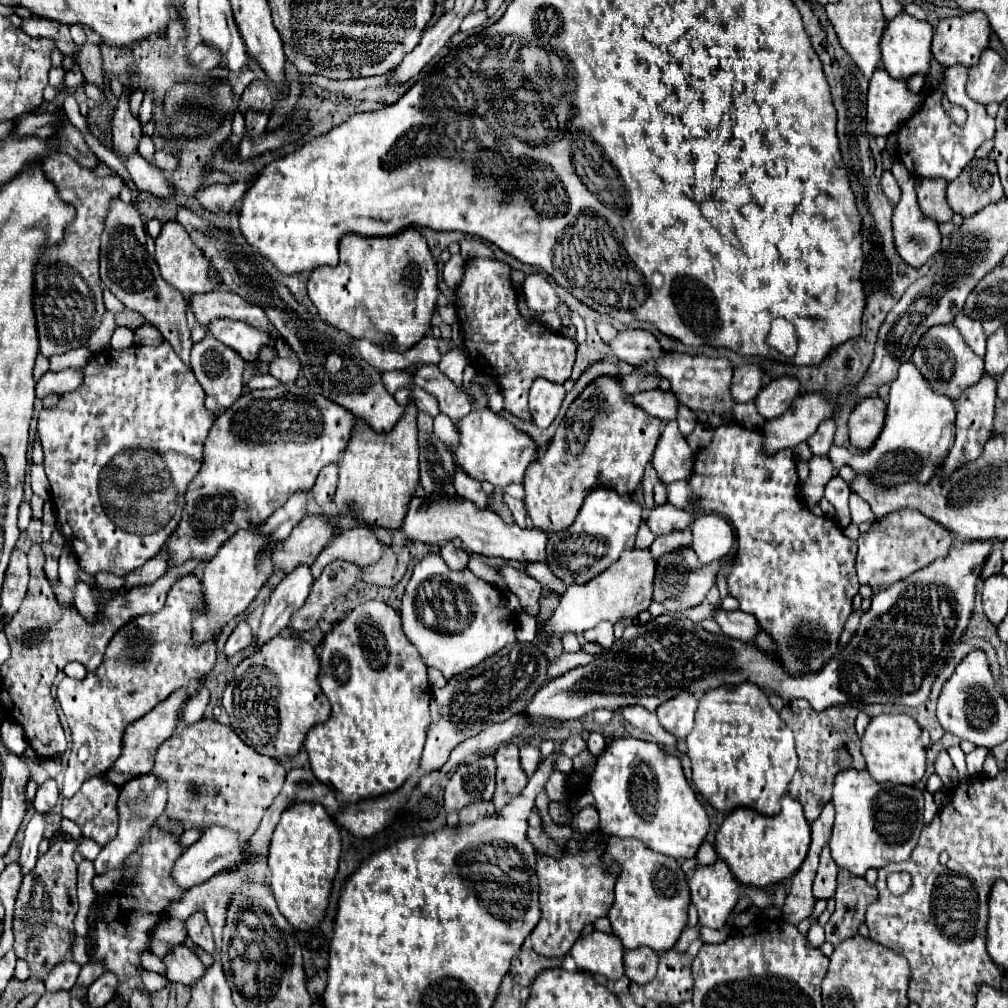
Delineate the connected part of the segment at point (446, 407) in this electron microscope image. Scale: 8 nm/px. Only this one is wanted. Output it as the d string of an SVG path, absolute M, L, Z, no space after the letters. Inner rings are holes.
M417 366L409 378L413 380L413 384L421 386L431 396L435 396L439 410L451 420L459 420L469 414L471 404L467 394L459 386L455 386L445 374L441 374L437 366Z

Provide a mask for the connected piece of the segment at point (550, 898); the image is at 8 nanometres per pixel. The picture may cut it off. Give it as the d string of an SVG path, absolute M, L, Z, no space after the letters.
M605 838L597 842L597 846L589 852L567 854L563 852L559 858L555 856L539 856L537 874L541 882L541 922L531 934L533 950L543 956L565 956L575 940L581 936L585 924L595 922L597 918L607 916L607 910L613 902L613 886L619 876L617 864L601 864L605 854Z

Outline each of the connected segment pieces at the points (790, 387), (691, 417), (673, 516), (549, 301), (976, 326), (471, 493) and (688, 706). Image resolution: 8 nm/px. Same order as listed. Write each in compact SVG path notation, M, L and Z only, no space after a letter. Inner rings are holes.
M783 376L779 380L773 380L759 390L755 398L755 408L765 420L779 418L795 400L797 390L799 390L799 382L795 378Z
M679 406L677 424L679 424L681 432L687 436L687 434L691 434L691 432L693 432L693 428L697 426L697 418L695 418L695 414L693 414L687 406Z
M663 504L663 506L655 506L649 516L647 516L647 526L655 536L661 534L669 534L675 530L683 530L693 522L693 514L675 508L673 504Z
M527 274L523 282L523 294L527 306L541 314L559 306L559 298L543 274Z
M961 312L961 314L955 318L953 324L961 330L961 334L963 334L965 342L971 346L971 350L973 350L977 356L985 356L987 336L983 334L981 322L979 322L979 320L973 320L973 318L969 318L967 314Z
M459 468L455 472L455 488L459 492L459 496L467 498L469 502L475 502L475 506L487 506L489 498L487 494L481 490L481 482L469 478L467 474L463 474Z
M679 694L657 708L661 726L675 738L685 738L693 730L693 716L697 710L697 698L693 694Z

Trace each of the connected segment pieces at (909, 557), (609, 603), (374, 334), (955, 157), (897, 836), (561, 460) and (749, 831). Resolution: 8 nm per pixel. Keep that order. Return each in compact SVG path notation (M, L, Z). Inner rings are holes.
M903 508L899 512L893 512L893 514L885 516L885 518L881 518L881 520L875 520L871 530L861 534L857 542L859 542L859 554L857 554L857 576L859 576L859 582L861 584L869 584L871 588L885 588L885 586L891 586L897 580L907 578L909 574L913 574L919 568L917 554L921 550L923 550L923 566L931 564L935 558L947 556L947 550L953 544L953 536L951 536L951 532L947 528L943 528L941 524L937 524L931 518L923 516L921 512Z
M627 550L619 556L619 562L611 564L603 574L593 578L583 586L569 586L563 594L553 618L543 626L545 636L563 636L565 632L581 634L599 622L619 622L623 618L637 618L641 612L649 610L653 600L653 578L655 578L657 558L649 550Z
M407 228L389 238L345 234L337 266L319 266L309 276L307 292L319 316L353 338L369 338L387 350L407 350L431 328L437 306L437 266L425 238Z
M965 66L947 68L945 92L931 92L925 98L923 106L897 132L897 156L913 176L917 176L917 178L943 178L943 180L951 182L973 160L975 150L985 140L993 138L995 118L991 118L985 112L983 104L979 104L967 96L965 82L967 82L967 68ZM943 94L951 106L965 108L967 120L963 126L959 126L943 108Z
M843 770L837 774L833 784L833 804L835 804L835 826L831 834L831 854L839 868L849 870L853 876L865 876L869 868L883 868L891 862L903 862L911 856L913 848L919 842L919 834L923 830L923 792L915 786L903 784L879 784L875 782L867 770Z
M605 376L589 384L567 410L547 452L531 464L523 480L525 506L535 528L567 530L585 496L599 486L607 486L619 496L633 494L647 462L651 462L659 434L661 420L637 408L621 390L617 378Z
M785 794L777 816L763 816L749 808L737 808L729 814L717 832L715 850L739 882L755 888L767 888L789 880L799 870L809 850L809 838L811 828L805 820L803 806Z

